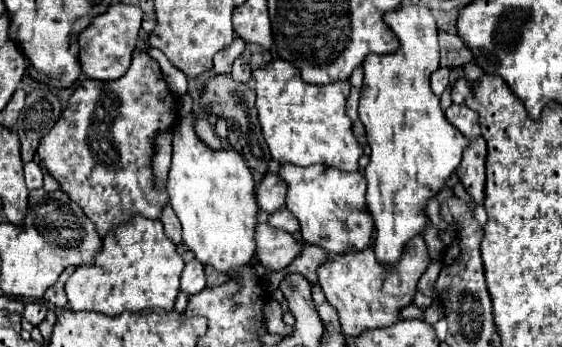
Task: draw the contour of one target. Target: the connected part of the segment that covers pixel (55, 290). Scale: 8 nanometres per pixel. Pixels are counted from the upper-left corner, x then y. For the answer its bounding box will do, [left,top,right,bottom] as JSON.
[44,285,66,307]

